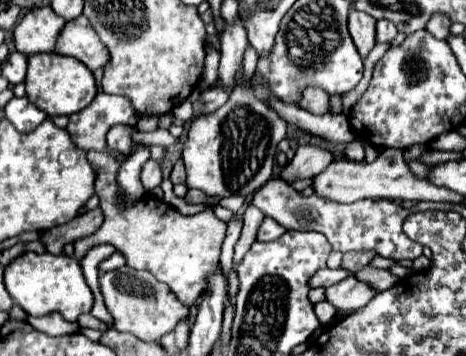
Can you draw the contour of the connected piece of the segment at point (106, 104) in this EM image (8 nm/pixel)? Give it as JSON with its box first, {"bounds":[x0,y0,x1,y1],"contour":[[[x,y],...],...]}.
{"bounds":[67,91,139,152],"contour":[[[99,91],[87,109],[69,117],[67,131],[71,135],[71,141],[83,151],[95,149],[110,152],[105,143],[107,131],[115,123],[135,125],[137,121],[139,115],[133,111],[131,103],[125,97],[115,97]]]}

